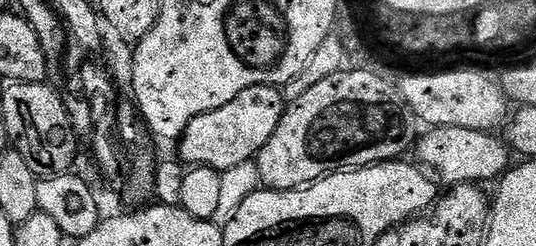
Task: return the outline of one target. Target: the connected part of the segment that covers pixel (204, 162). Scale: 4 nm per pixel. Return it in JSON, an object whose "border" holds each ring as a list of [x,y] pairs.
{"border":[[[277,86],[248,88],[240,92],[236,100],[228,100],[224,108],[216,108],[204,116],[196,116],[196,120],[188,124],[182,137],[177,139],[177,157],[187,167],[207,166],[219,172],[257,159],[264,144],[272,140],[272,132],[276,132],[276,124],[280,124],[287,105],[283,91]]]}

